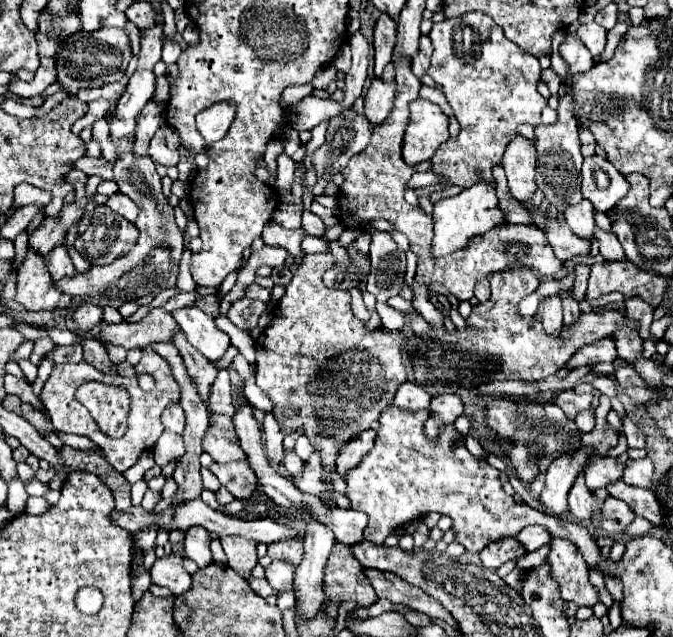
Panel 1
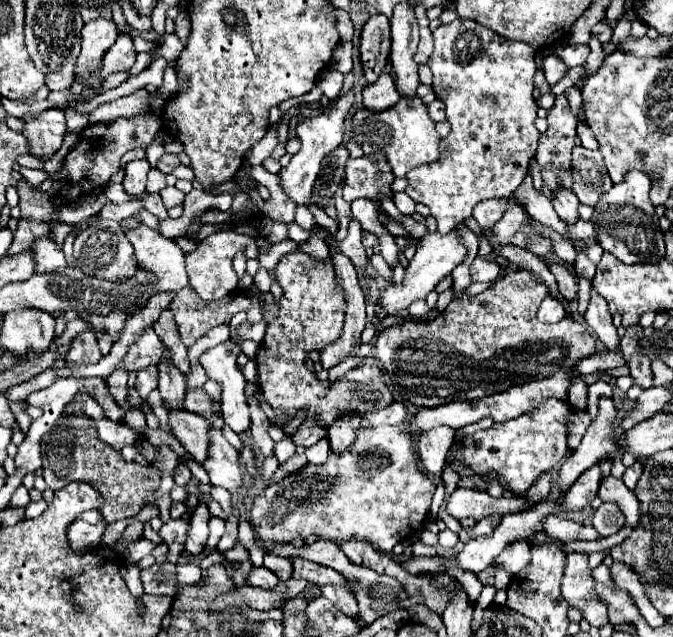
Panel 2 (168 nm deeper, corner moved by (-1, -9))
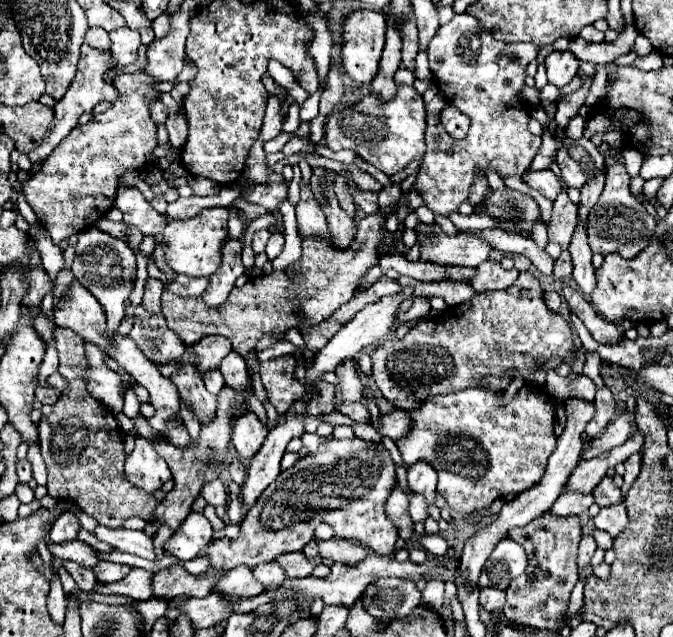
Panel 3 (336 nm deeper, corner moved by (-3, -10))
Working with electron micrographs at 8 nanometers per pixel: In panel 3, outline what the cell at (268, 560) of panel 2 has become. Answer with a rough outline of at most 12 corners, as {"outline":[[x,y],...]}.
{"outline":[[276,562],[258,564],[254,578],[264,590],[276,590],[286,580]]}

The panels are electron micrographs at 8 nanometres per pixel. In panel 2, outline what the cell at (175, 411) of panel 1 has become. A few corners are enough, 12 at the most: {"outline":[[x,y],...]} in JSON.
{"outline":[[158,365],[158,391],[170,411],[184,411],[184,375],[172,365]]}

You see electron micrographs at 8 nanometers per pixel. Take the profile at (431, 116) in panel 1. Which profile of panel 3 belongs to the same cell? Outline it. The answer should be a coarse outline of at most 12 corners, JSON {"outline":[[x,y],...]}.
{"outline":[[414,86],[326,116],[324,138],[384,174],[426,152],[426,108]]}

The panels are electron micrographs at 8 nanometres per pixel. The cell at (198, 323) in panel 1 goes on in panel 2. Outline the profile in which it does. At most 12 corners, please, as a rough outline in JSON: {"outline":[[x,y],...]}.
{"outline":[[228,339],[198,359],[222,385],[224,423],[250,429],[246,379],[236,365],[240,345]]}

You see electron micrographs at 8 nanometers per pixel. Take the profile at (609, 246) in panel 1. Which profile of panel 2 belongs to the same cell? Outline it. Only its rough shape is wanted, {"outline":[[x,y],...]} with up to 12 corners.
{"outline":[[578,221],[570,227],[572,241],[596,239],[594,223]]}

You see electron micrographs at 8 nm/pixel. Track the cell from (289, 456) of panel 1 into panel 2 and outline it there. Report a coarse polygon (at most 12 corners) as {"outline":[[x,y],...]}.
{"outline":[[290,439],[276,443],[274,455],[280,463],[286,463],[296,447]]}

